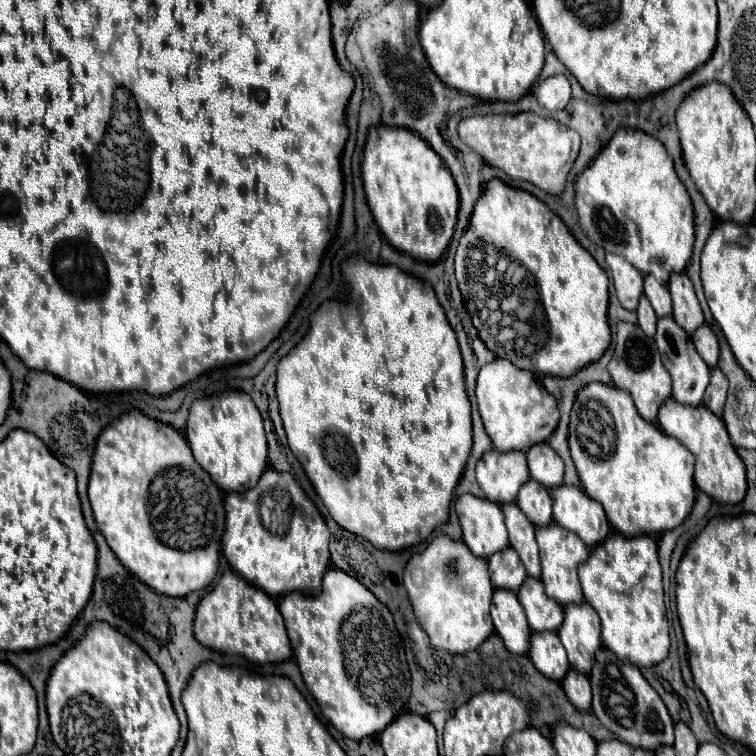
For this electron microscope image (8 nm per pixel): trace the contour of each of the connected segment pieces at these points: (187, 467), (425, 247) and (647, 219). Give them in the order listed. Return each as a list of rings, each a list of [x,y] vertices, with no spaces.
[[[133,410],[133,412],[129,412],[129,414],[123,414],[121,418],[117,418],[117,420],[113,420],[107,428],[105,428],[105,432],[101,432],[101,436],[97,438],[97,448],[95,448],[95,456],[93,456],[93,466],[91,466],[91,478],[89,478],[89,502],[91,502],[91,508],[93,508],[93,516],[95,516],[95,522],[97,522],[97,526],[101,528],[103,526],[103,536],[105,536],[105,540],[107,540],[107,544],[109,544],[109,548],[115,552],[115,556],[121,560],[121,564],[133,574],[133,576],[137,576],[141,582],[145,582],[145,584],[149,584],[149,588],[153,588],[155,592],[161,592],[161,594],[165,594],[165,596],[175,596],[175,598],[179,598],[179,596],[185,596],[185,594],[189,594],[189,592],[193,592],[193,590],[203,590],[203,588],[207,588],[211,582],[213,582],[213,578],[215,578],[215,574],[217,574],[217,570],[219,570],[219,548],[221,548],[221,536],[223,536],[223,528],[225,528],[225,508],[223,508],[223,494],[221,494],[221,490],[217,488],[217,484],[215,484],[215,488],[213,488],[213,480],[209,478],[209,474],[195,462],[195,458],[193,458],[193,454],[191,454],[191,448],[189,448],[189,444],[187,444],[187,440],[185,440],[185,436],[181,434],[181,432],[177,432],[173,426],[167,426],[167,424],[163,424],[163,422],[157,422],[157,420],[153,420],[153,418],[147,418],[145,414],[141,414],[141,412],[137,412],[137,410]]]
[[[379,124],[369,128],[361,172],[363,172],[363,188],[365,188],[369,210],[377,226],[381,228],[383,236],[387,238],[387,242],[395,250],[405,252],[411,258],[417,258],[423,262],[437,262],[451,242],[451,236],[457,224],[455,210],[459,212],[457,186],[453,182],[451,172],[437,156],[437,152],[433,152],[433,148],[425,144],[425,140],[421,140],[419,136],[415,136],[405,128],[389,128],[385,124]]]
[[[617,130],[597,158],[579,174],[575,182],[575,206],[587,236],[605,248],[605,252],[623,256],[641,274],[653,274],[661,284],[667,284],[673,272],[683,272],[689,264],[695,242],[693,204],[673,168],[673,160],[657,138],[641,130]]]

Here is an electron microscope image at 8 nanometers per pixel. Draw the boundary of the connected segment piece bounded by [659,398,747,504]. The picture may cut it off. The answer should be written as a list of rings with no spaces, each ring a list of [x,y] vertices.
[[[669,398],[659,408],[659,426],[667,436],[677,438],[695,456],[695,486],[701,492],[705,492],[709,498],[721,504],[739,504],[743,500],[747,490],[745,466],[737,450],[733,448],[721,418],[709,412],[709,408],[705,408],[703,404],[693,408]]]

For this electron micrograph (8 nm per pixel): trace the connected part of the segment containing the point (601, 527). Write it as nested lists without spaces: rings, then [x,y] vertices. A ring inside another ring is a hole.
[[[557,486],[549,490],[553,500],[553,520],[561,528],[575,532],[589,548],[595,548],[609,534],[609,522],[601,504],[589,498],[579,486]]]

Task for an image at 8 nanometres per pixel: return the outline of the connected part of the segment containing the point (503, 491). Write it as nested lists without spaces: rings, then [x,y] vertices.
[[[485,452],[477,462],[477,482],[485,496],[497,504],[515,502],[519,488],[529,480],[523,452]]]

